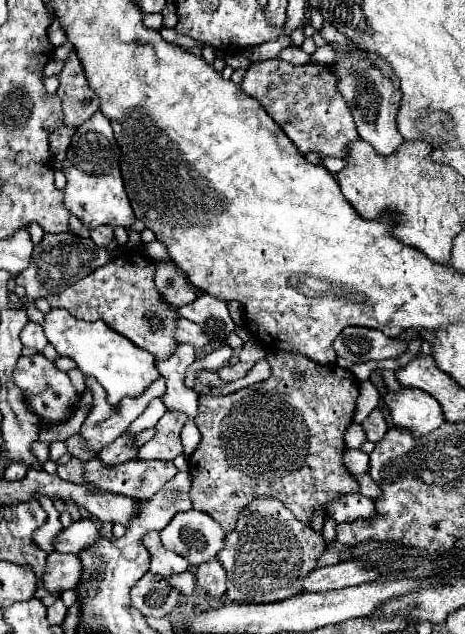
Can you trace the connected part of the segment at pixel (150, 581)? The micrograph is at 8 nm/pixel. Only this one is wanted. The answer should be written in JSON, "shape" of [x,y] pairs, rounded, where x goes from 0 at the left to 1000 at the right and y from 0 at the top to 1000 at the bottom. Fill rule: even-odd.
{"shape":[[[316,902],[282,931],[282,956],[308,972],[355,972],[381,956],[385,940],[389,934],[351,909]]]}

